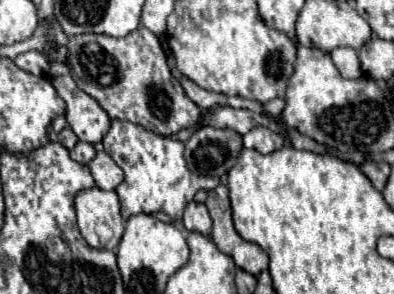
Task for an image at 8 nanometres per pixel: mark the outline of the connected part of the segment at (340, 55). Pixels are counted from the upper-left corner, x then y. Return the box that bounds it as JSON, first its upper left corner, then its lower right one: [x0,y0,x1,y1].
[331,48,363,80]

